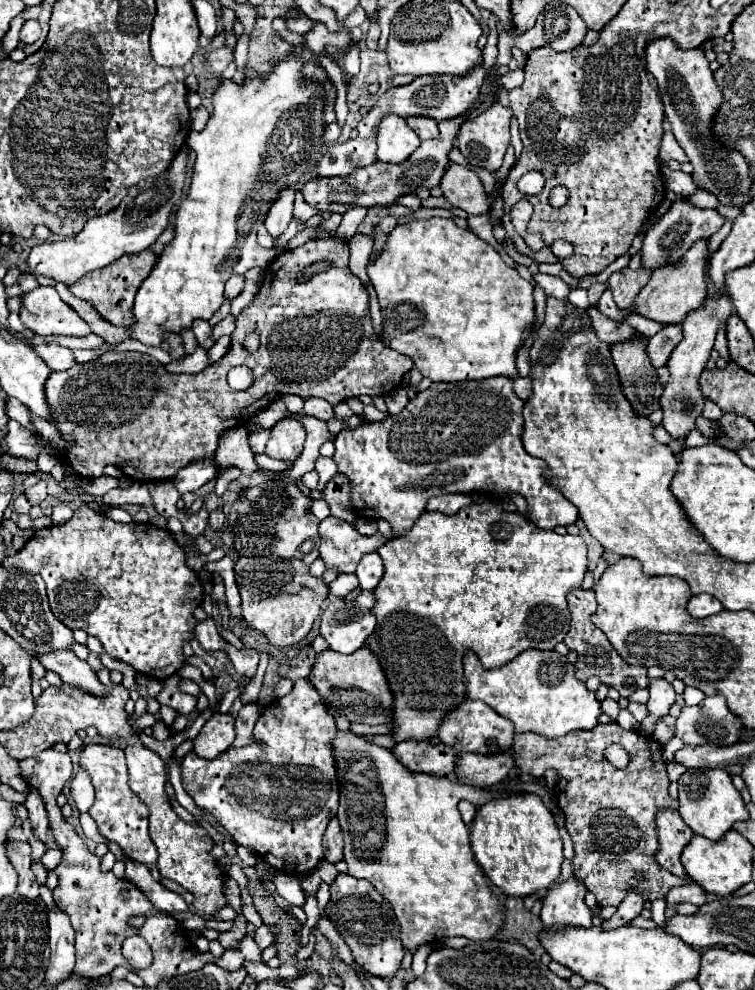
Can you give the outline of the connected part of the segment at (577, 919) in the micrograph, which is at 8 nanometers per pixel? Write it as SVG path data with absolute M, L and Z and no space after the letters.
M572 874L566 882L552 884L548 888L548 894L542 898L542 912L540 918L546 928L550 926L592 926L592 912L584 904L588 888L584 882L578 882L578 878Z

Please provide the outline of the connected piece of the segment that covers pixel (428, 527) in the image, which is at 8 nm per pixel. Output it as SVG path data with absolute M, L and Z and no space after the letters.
M486 500L480 504L472 504L472 506L460 508L458 514L452 514L452 516L446 516L440 512L424 512L414 522L412 530L408 530L408 534L396 536L394 540L388 540L378 550L378 554L384 560L384 576L382 576L378 588L374 590L378 602L372 608L372 614L378 618L378 624L376 624L376 630L372 632L372 636L368 638L366 646L380 660L380 664L386 672L386 678L390 682L392 694L394 694L394 734L392 736L396 738L396 742L402 742L408 738L426 740L430 736L436 736L436 730L438 730L442 718L450 710L454 710L454 706L464 702L464 692L454 692L454 686L450 686L450 680L456 680L462 674L462 656L466 654L466 650L476 652L484 668L504 666L504 664L512 662L520 652L530 650L530 648L554 650L554 646L564 640L564 636L570 628L570 610L568 610L566 594L570 590L578 588L584 580L584 574L586 574L586 544L580 536L570 536L570 534L560 536L556 532L544 532L544 530L532 526L522 514L502 510L500 500Z

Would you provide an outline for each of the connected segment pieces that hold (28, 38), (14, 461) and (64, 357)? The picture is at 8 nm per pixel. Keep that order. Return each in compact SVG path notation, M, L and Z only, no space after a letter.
M28 20L24 22L22 30L20 30L20 42L24 44L34 44L40 36L40 24L36 20Z
M4 458L4 466L8 466L12 472L20 472L20 474L30 474L30 472L38 472L38 466L30 464L24 466L20 464L20 458Z
M56 342L52 344L40 344L40 346L34 346L36 354L46 362L46 366L54 372L60 372L60 370L68 370L72 368L76 362L74 362L74 356L70 352L70 348L64 348Z

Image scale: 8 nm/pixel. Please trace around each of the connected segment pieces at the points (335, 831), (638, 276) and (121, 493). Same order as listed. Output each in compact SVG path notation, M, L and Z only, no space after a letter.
M332 818L324 834L324 860L328 860L330 864L340 862L344 858L342 848L344 848L344 840L342 840L340 824L338 824L338 818Z
M622 268L618 272L614 272L610 278L608 278L608 288L612 290L614 294L614 300L620 308L632 308L632 302L634 298L638 296L640 288L646 286L650 278L650 272L648 270L630 270L630 268Z
M134 482L130 488L116 488L116 490L106 492L102 496L102 502L110 508L122 506L122 504L138 504L138 506L146 508L150 518L158 516L158 512L152 508L152 500L150 500L150 494L146 490L146 484L140 484L140 482Z

